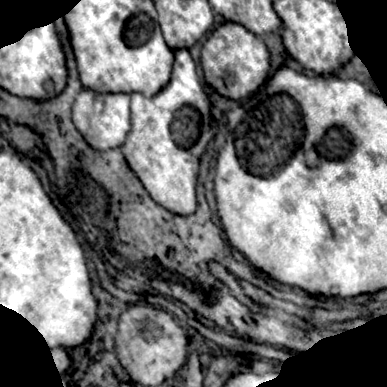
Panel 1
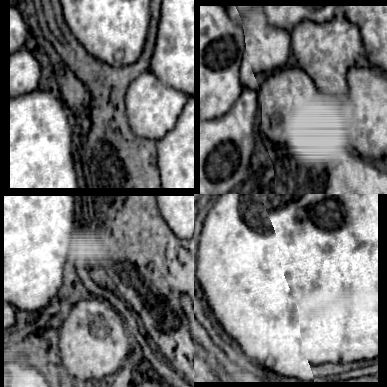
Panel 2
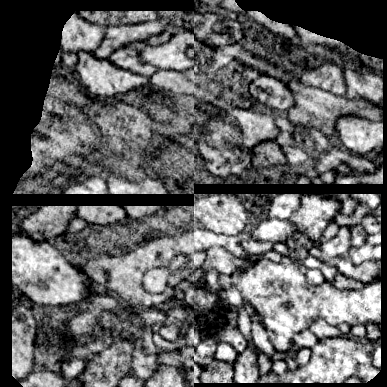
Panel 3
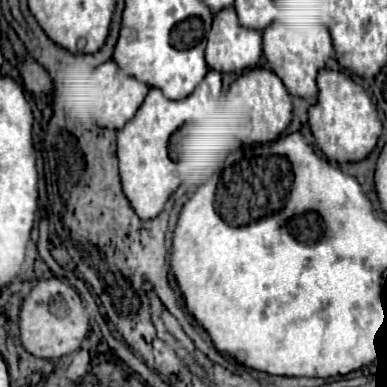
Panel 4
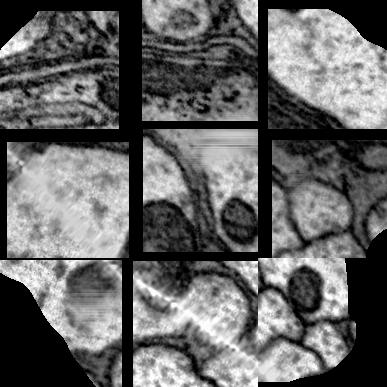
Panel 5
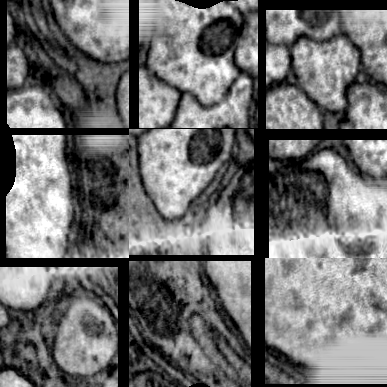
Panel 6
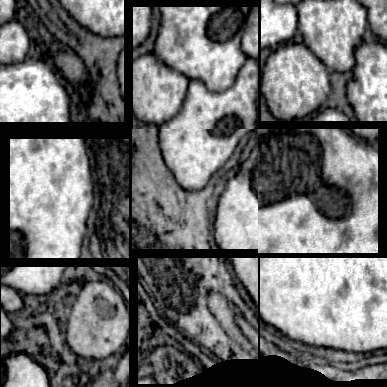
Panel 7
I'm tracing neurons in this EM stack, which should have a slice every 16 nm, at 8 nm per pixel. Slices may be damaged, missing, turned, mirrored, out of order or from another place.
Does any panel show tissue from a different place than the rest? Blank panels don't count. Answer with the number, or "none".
3

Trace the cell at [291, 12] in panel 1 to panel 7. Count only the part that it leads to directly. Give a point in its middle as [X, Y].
[381, 92]

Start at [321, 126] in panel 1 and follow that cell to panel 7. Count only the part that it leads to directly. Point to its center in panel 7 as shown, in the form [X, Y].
[360, 283]

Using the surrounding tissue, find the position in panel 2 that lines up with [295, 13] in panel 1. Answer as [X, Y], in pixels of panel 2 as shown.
[363, 88]

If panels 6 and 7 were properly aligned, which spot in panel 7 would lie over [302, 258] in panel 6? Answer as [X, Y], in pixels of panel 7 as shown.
[286, 235]

